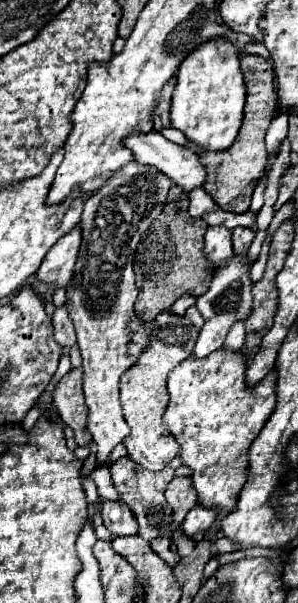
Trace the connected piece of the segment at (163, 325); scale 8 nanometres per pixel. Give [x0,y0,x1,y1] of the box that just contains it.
[121,312,199,472]

